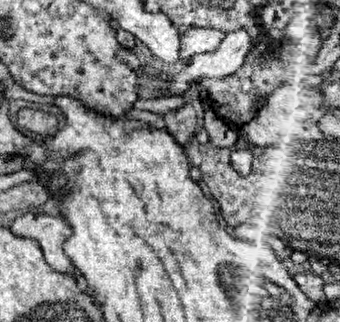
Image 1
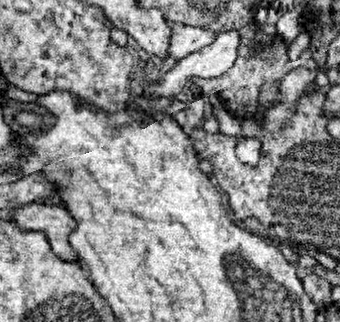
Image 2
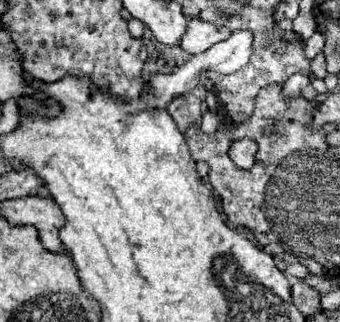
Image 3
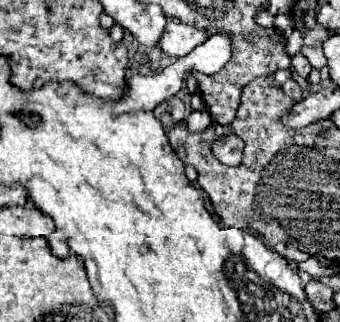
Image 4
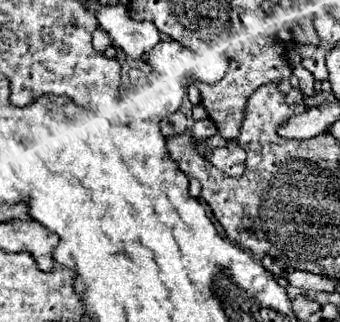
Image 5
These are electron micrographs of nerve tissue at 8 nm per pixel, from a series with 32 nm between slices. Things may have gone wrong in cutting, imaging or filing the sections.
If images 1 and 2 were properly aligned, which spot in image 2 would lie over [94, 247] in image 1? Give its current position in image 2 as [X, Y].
[103, 238]

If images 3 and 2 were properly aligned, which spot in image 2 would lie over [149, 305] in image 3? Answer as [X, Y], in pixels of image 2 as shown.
[161, 305]

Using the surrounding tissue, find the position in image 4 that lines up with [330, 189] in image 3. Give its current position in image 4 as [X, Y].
[319, 184]

